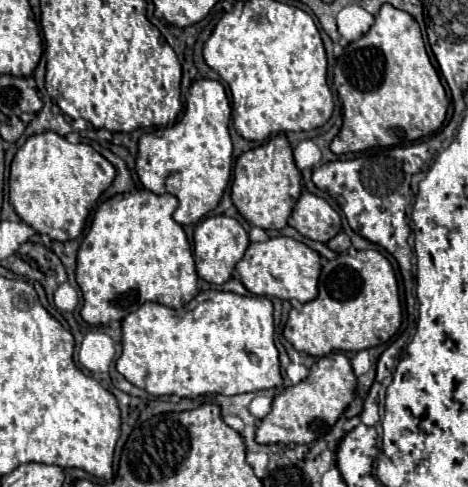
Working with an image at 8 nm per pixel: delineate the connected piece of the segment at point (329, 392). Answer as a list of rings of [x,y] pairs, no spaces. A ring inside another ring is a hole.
[[[330,353],[326,357],[320,357],[312,367],[306,381],[300,381],[298,385],[286,387],[280,395],[272,401],[272,411],[260,421],[256,431],[256,443],[272,445],[272,443],[310,443],[318,437],[326,435],[340,413],[348,407],[348,403],[354,397],[354,385],[356,375],[352,373],[350,361],[344,353]]]

